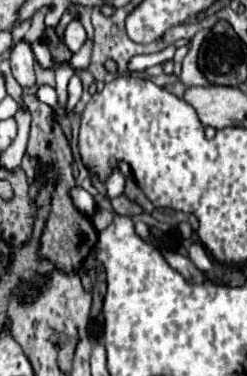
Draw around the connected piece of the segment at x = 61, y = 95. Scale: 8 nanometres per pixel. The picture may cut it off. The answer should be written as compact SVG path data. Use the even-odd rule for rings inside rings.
M59 67L55 72L56 83L58 83L58 101L66 104L68 100L67 86L70 78L74 75L74 71L70 67Z

